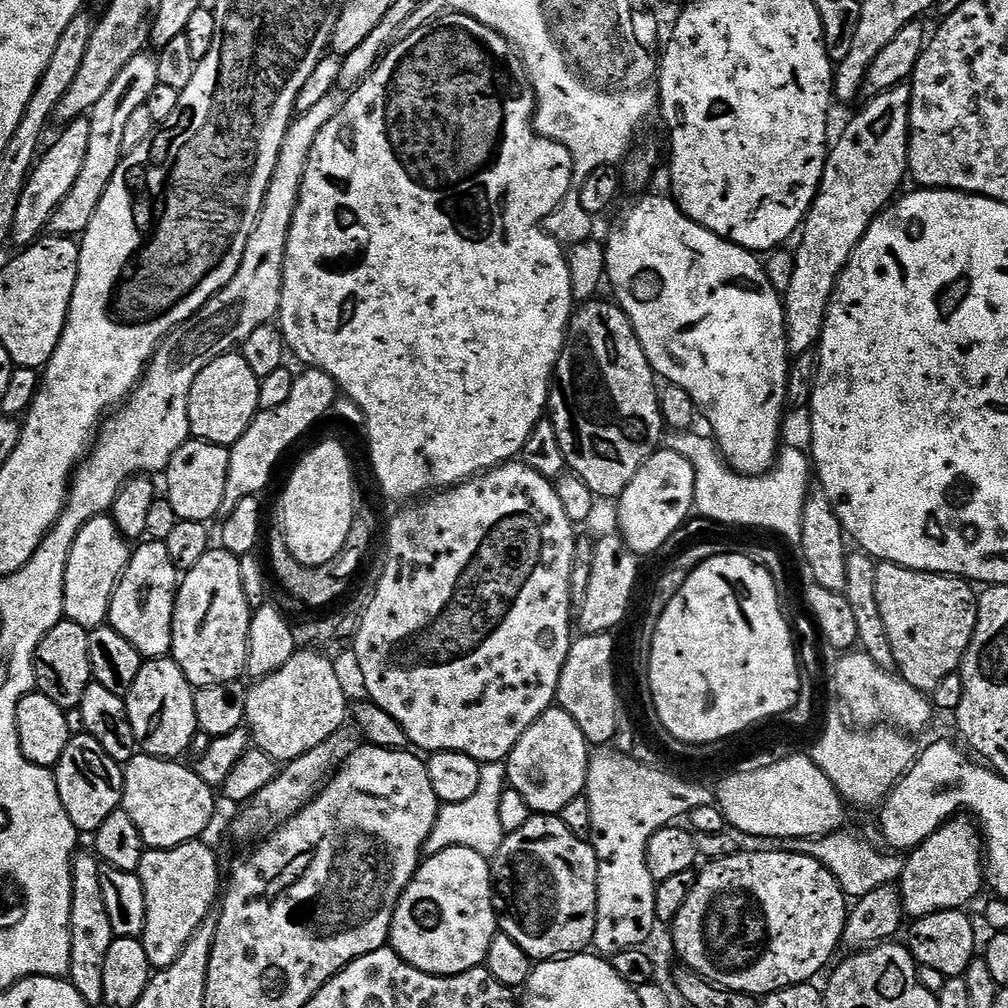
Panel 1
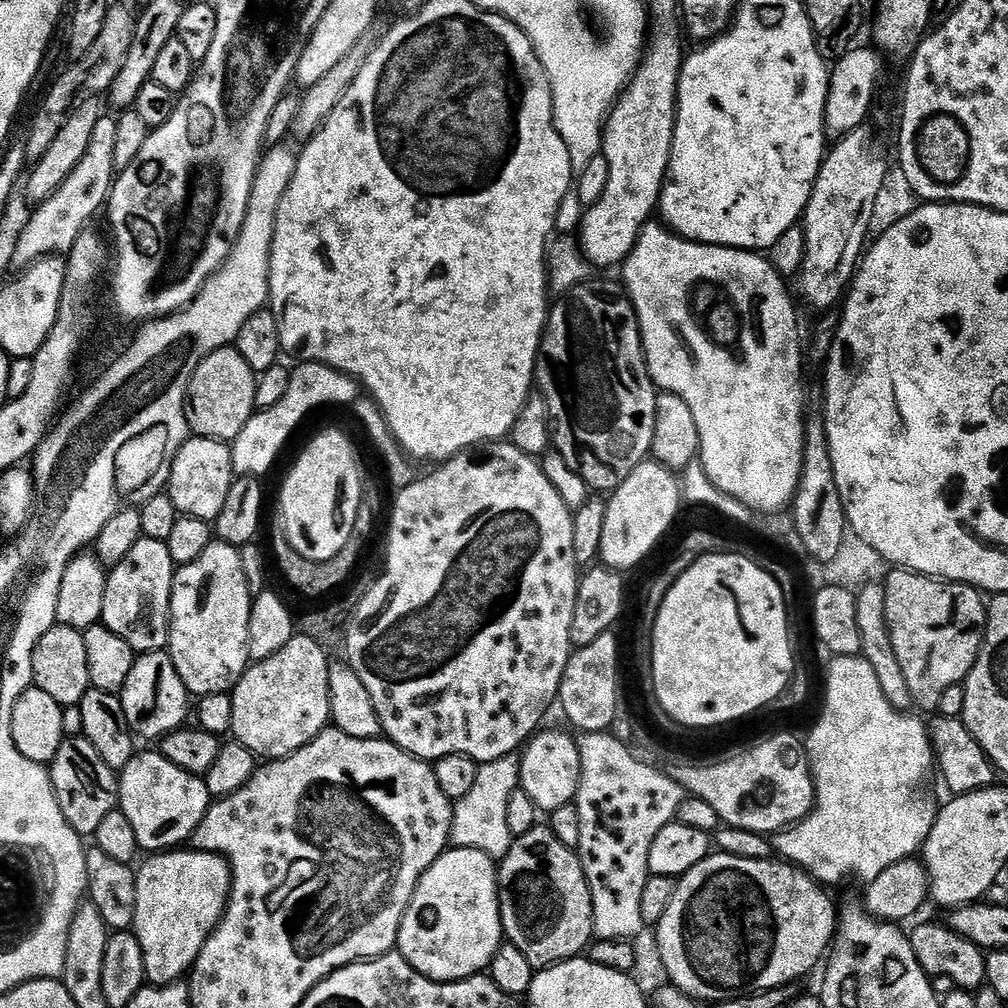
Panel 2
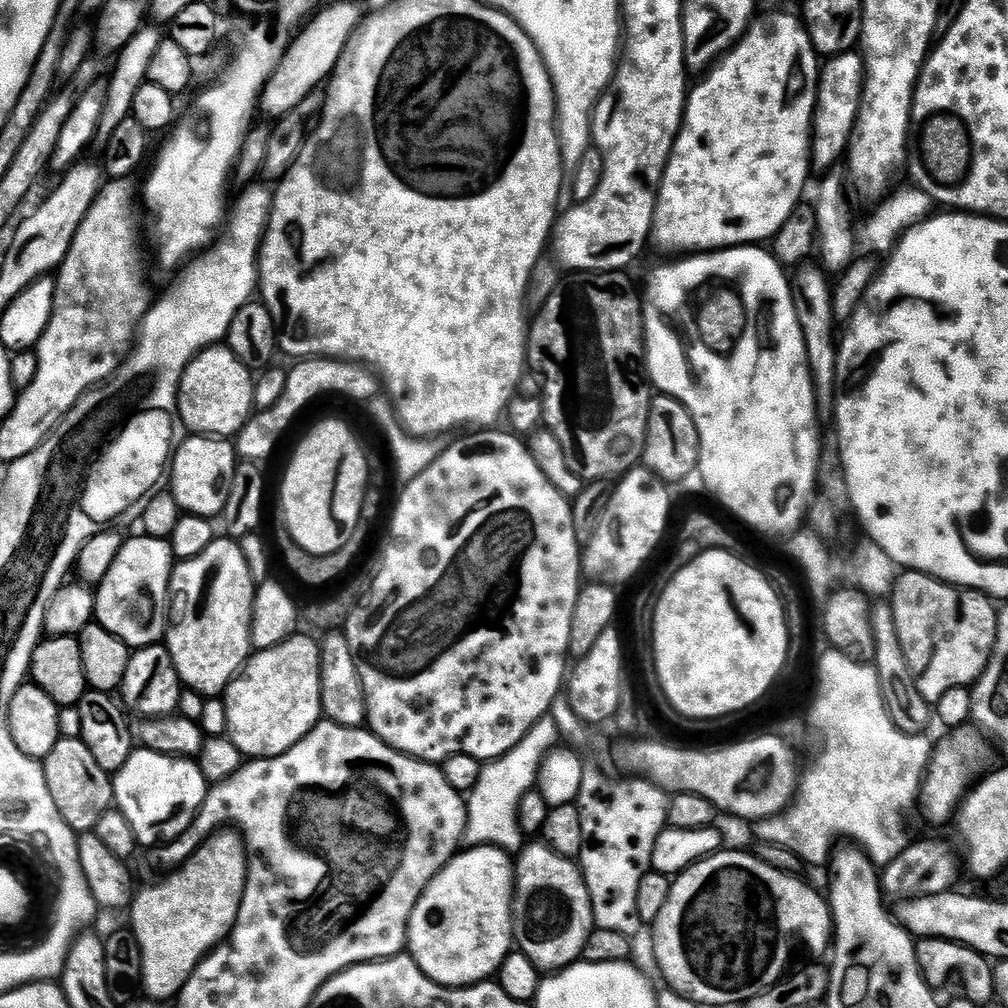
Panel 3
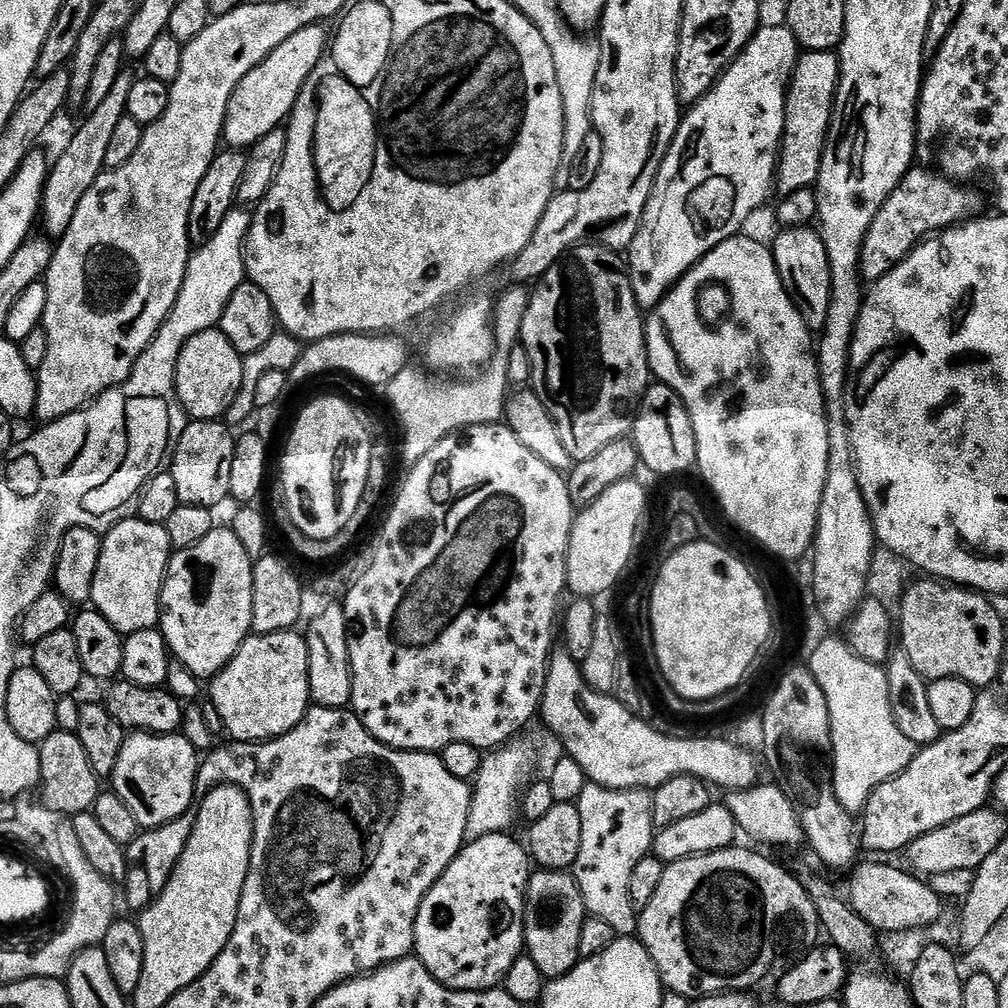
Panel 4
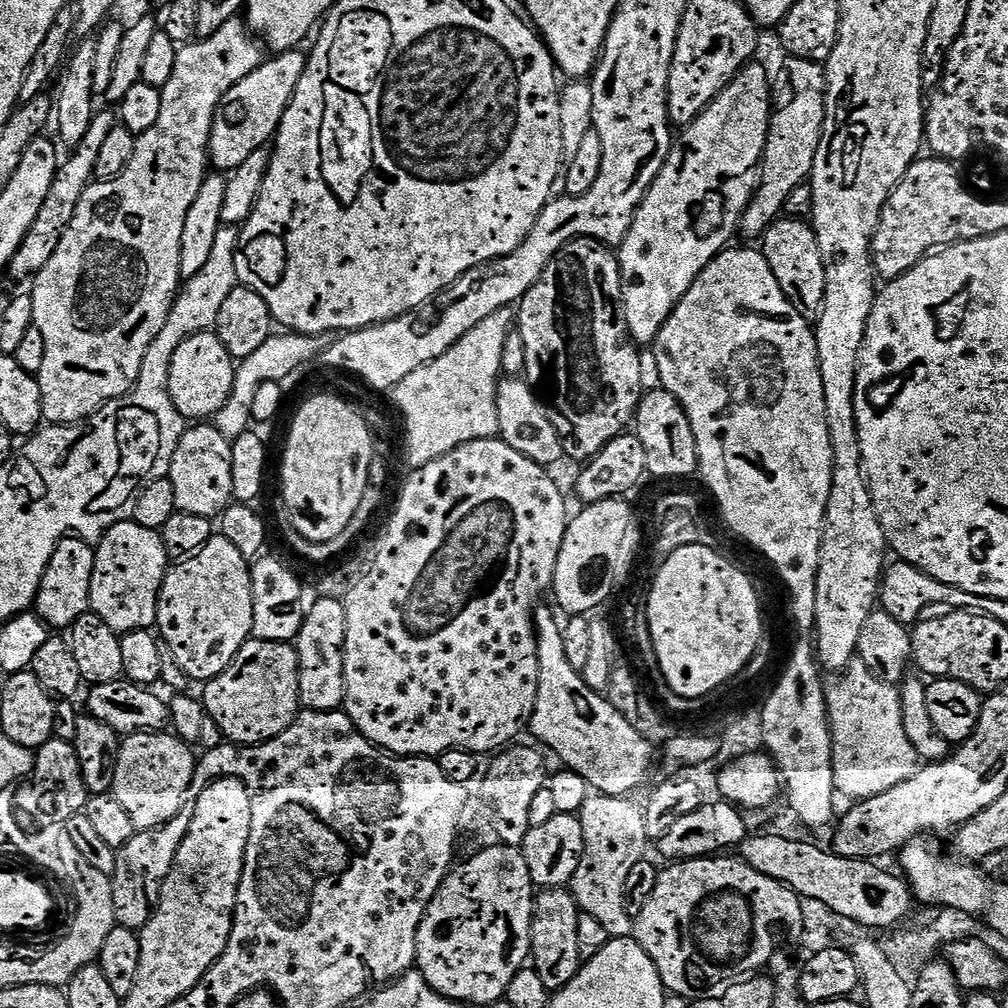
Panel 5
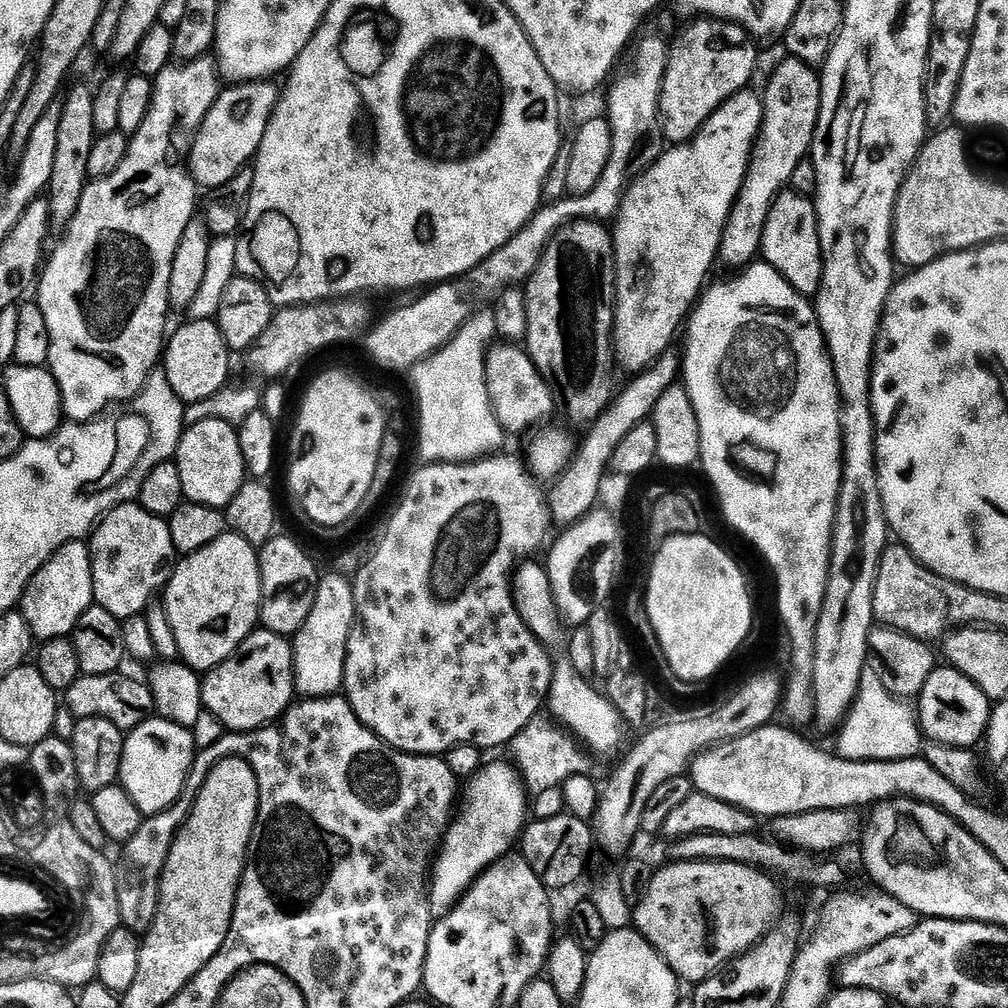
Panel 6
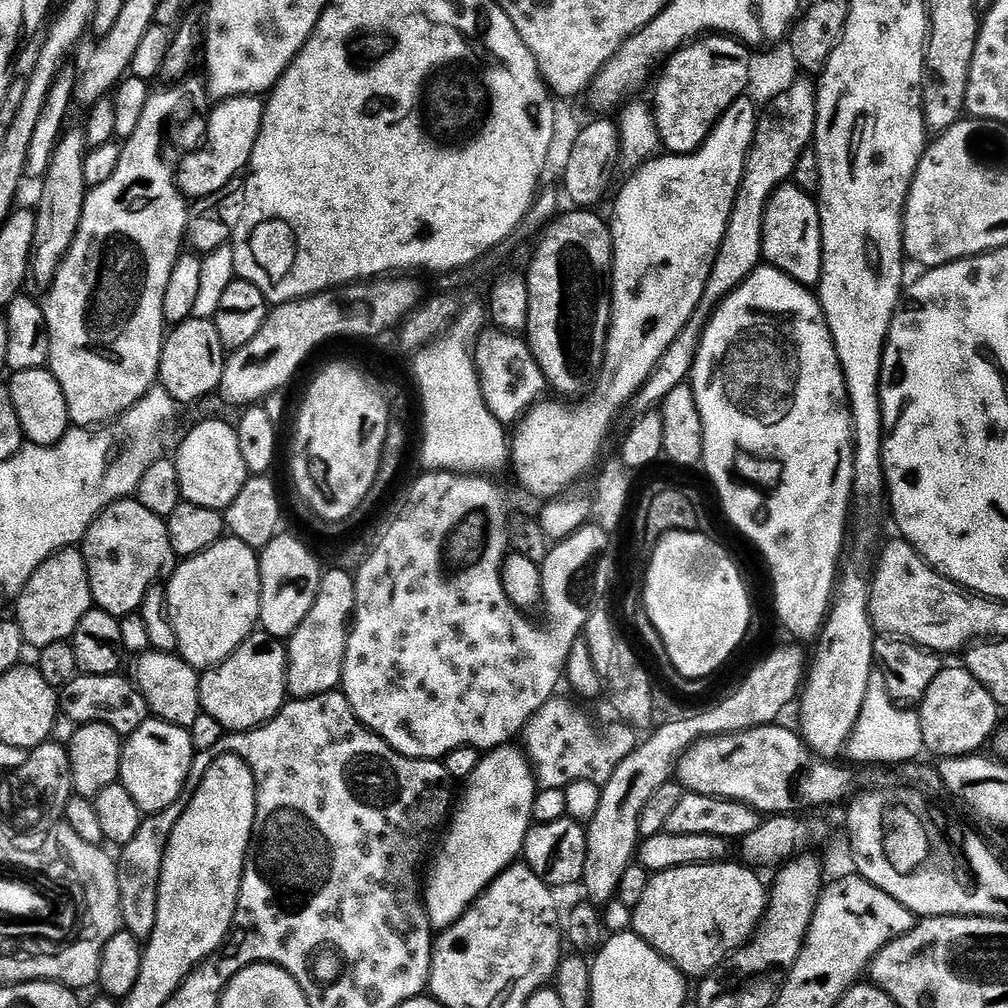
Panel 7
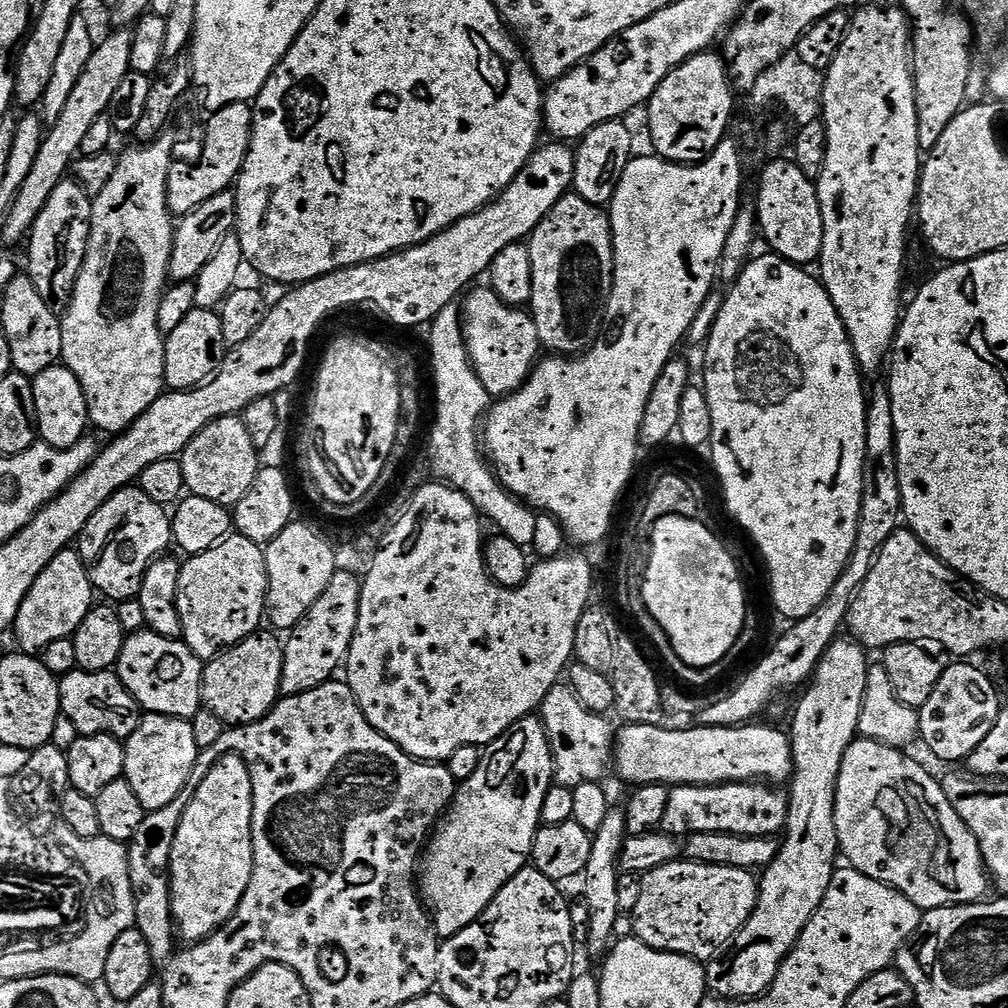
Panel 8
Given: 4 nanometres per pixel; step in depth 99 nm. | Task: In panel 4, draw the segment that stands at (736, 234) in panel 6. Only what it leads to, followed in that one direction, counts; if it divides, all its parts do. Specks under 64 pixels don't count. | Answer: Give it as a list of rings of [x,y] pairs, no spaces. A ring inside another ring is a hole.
[[[805,51],[797,59],[792,82],[788,86],[788,101],[784,111],[784,138],[780,146],[780,158],[775,183],[781,197],[811,189],[820,177],[820,163],[824,146],[828,142],[828,128],[832,125],[832,110],[836,106],[836,88],[840,85],[840,57],[836,52]]]

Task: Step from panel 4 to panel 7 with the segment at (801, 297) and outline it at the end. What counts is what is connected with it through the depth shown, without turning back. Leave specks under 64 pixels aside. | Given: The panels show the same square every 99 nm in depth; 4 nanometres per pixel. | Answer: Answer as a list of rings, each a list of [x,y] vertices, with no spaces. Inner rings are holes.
[[[785,182],[772,191],[764,211],[763,259],[779,272],[785,272],[791,280],[805,286],[816,286],[820,283],[820,273],[824,271],[822,226],[817,197],[808,192],[811,191],[795,182]]]

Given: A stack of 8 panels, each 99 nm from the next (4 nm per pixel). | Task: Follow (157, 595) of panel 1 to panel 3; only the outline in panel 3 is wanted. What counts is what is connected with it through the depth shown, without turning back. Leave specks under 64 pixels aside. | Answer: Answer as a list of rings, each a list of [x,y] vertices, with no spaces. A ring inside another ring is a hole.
[[[137,534],[133,540],[125,539],[118,550],[118,558],[114,558],[114,566],[106,570],[106,578],[102,578],[102,582],[95,589],[95,623],[110,630],[110,634],[114,634],[132,650],[161,643],[166,636],[166,613],[170,599],[168,587],[172,581],[173,567],[172,545],[168,540],[159,540],[143,534]]]

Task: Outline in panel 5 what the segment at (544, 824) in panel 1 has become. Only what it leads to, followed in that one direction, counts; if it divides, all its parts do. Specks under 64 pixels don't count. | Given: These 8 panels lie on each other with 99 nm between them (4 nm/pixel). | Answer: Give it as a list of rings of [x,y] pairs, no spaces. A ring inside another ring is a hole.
[[[567,887],[546,888],[536,896],[536,910],[532,915],[531,963],[550,990],[566,987],[582,967],[578,954],[578,918],[581,911]]]

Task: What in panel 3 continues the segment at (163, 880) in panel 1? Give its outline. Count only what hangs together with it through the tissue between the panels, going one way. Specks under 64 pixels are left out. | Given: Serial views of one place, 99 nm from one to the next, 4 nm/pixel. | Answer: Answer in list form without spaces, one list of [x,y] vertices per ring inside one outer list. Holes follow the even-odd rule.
[[[217,830],[191,853],[179,868],[169,871],[161,884],[144,888],[135,893],[130,905],[132,924],[130,931],[136,935],[142,950],[142,992],[152,1000],[168,1000],[180,995],[186,982],[194,974],[205,956],[213,948],[227,941],[242,906],[244,887],[250,875],[250,853],[244,846],[244,838],[239,831]]]

